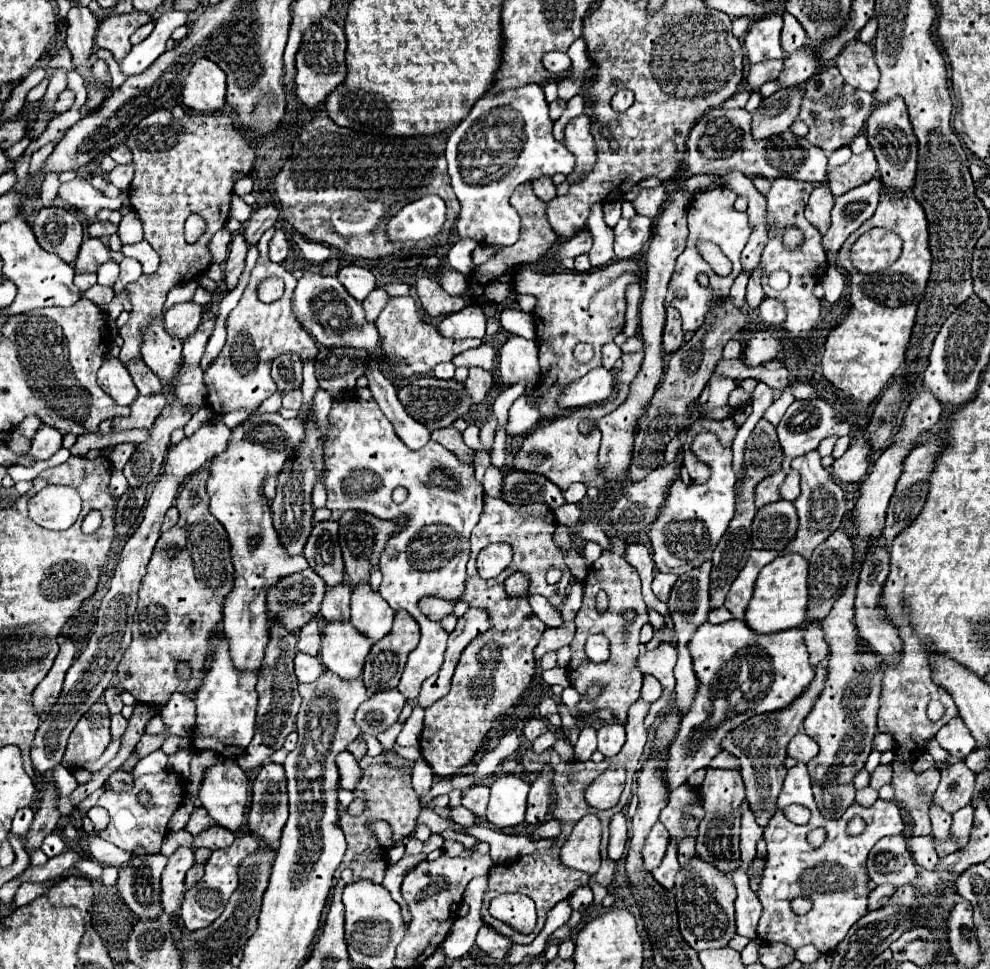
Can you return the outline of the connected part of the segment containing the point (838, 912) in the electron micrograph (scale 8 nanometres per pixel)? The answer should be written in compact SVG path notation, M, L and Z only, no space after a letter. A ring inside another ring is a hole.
M797 763L793 769L787 771L781 795L779 795L779 811L773 815L765 829L767 841L767 863L763 871L763 881L757 891L757 897L763 905L763 915L759 919L757 935L763 941L781 941L793 949L801 945L815 945L821 953L833 953L835 947L845 939L847 931L855 921L859 921L867 911L867 897L869 897L869 875L865 869L865 861L873 845L885 835L903 833L901 811L893 801L877 799L871 807L851 805L845 815L837 821L827 821L819 815L811 781L805 763ZM791 803L805 805L811 811L811 821L807 825L795 825L785 815L783 809ZM851 817L861 817L865 821L865 831L861 835L851 837L847 833L847 823ZM823 827L827 837L821 847L813 847L807 843L805 835L811 829ZM797 895L805 895L813 899L813 909L809 915L795 915L789 907L791 899Z

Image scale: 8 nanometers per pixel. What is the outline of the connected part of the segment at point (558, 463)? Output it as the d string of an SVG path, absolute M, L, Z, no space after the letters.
M644 349L637 353L629 353L623 355L622 368L617 375L617 399L595 405L595 407L583 407L583 409L575 409L567 415L559 415L555 419L551 419L549 423L541 423L533 429L533 433L529 433L521 445L521 449L517 451L515 459L513 459L513 469L515 471L527 471L527 473L539 473L545 475L549 481L553 481L561 491L565 491L571 483L579 481L585 485L593 485L593 487L603 487L607 481L605 477L599 473L599 463L595 463L595 457L599 453L599 441L601 437L585 437L579 433L577 425L579 421L589 421L589 419L599 419L603 415L609 415L611 411L615 411L615 407L619 407L621 403L627 401L629 397L629 385L631 381L637 377L641 363L643 363Z

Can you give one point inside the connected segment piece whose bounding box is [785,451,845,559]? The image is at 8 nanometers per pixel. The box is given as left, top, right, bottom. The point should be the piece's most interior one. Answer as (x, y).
(821, 506)

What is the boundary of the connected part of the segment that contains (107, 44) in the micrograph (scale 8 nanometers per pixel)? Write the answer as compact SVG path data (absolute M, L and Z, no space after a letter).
M133 11L129 15L111 15L111 17L105 17L99 23L99 27L97 27L95 43L101 49L111 51L111 55L119 63L123 59L123 55L127 55L129 49L131 49L131 43L129 43L131 33L137 27L141 27L141 25L145 25L149 21L151 21L151 15L139 13L139 11Z

